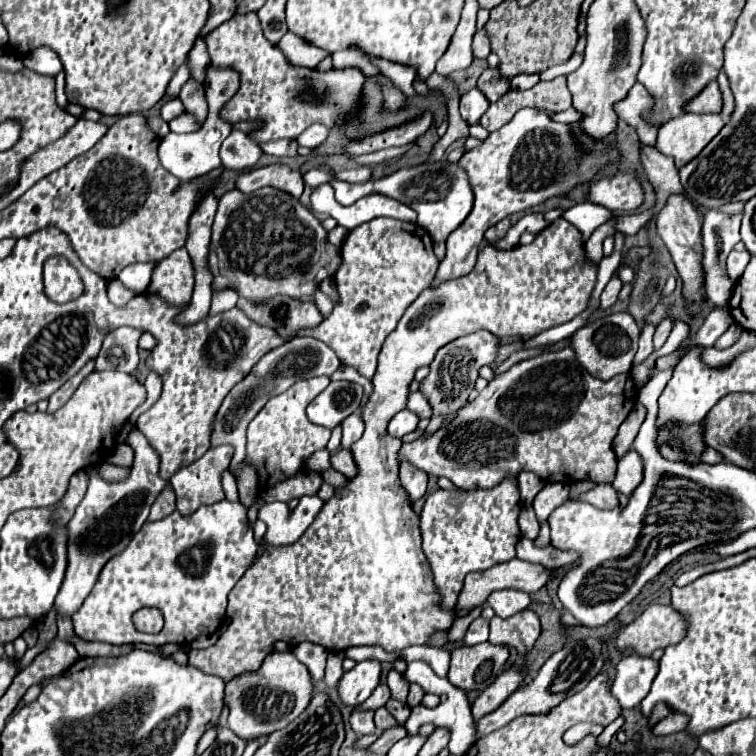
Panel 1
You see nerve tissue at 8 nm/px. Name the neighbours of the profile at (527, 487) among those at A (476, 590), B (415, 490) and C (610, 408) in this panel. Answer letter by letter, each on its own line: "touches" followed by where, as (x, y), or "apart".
A: apart
B: apart
C: touches (534, 473)

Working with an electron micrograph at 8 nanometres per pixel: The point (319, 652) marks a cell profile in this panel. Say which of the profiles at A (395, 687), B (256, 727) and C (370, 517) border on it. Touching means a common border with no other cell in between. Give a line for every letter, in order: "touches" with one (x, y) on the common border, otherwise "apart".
A: apart
B: touches (303, 664)
C: touches (313, 644)

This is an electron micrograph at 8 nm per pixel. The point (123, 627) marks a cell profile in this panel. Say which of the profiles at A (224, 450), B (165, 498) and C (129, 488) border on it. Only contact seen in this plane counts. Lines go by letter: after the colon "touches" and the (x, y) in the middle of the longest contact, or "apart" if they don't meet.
A: touches (198, 508)
B: touches (163, 517)
C: touches (104, 566)

